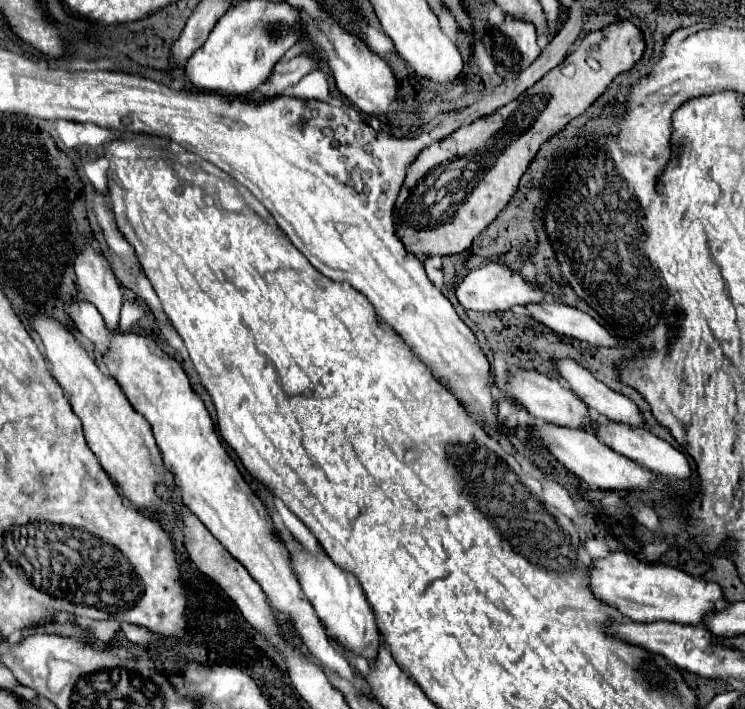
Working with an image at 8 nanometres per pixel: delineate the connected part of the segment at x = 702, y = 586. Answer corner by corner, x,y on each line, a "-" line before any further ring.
614,552
608,558
594,560
594,568
590,572
590,588
594,596
612,604
620,610
620,614
632,618
634,622
676,622
676,624
704,624
706,616
714,614
716,604
724,602
724,592
716,582
706,582
704,578
692,576
678,568
658,564
658,562
642,562
626,552

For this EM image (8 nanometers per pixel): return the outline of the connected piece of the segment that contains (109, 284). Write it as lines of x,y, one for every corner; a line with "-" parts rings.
86,246
76,262
76,284
78,284
78,300
92,302
104,318
108,330
118,330
118,318
122,310
122,290
116,282
116,276
108,268
106,258
100,250

